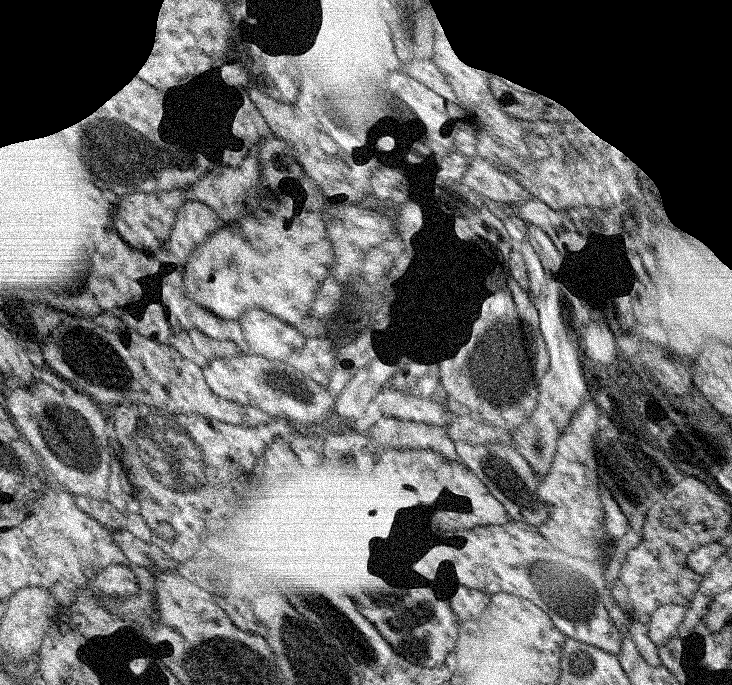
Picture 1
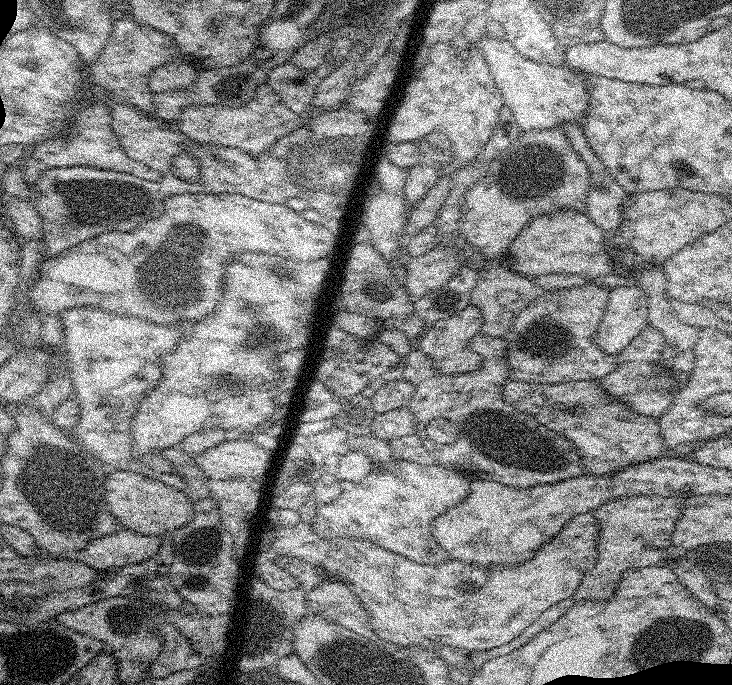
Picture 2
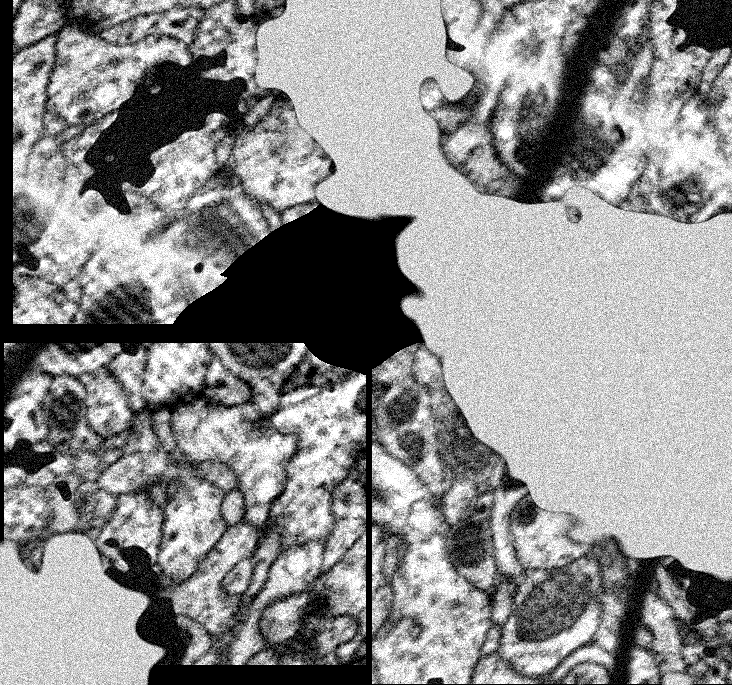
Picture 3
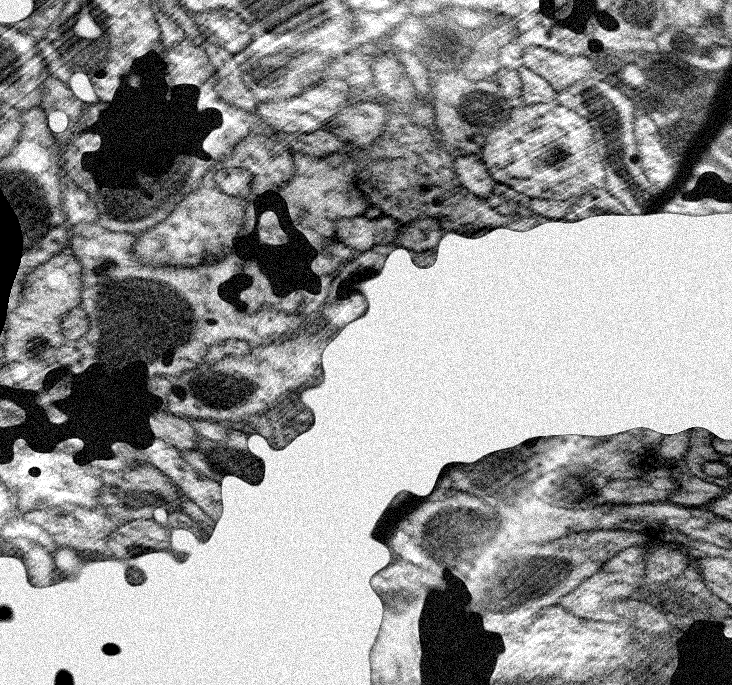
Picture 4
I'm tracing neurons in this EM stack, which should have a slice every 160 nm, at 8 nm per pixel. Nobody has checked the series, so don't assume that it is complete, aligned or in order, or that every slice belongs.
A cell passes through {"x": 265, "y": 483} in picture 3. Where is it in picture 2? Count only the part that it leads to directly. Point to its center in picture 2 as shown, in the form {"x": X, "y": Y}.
{"x": 723, "y": 367}

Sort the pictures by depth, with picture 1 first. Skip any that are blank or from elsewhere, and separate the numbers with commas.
1, 4, 2, 3

